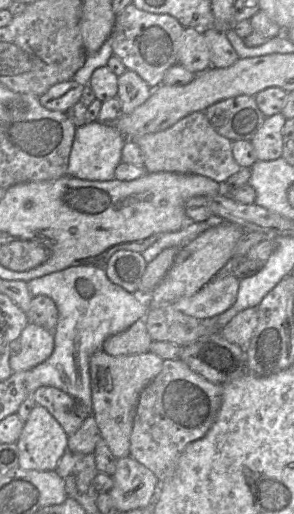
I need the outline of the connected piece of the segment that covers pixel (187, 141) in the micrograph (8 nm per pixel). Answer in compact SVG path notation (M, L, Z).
M194 112L161 132L132 139L144 155L144 168L148 173L171 172L198 174L223 184L241 170L232 153L232 141L218 134L204 112Z

